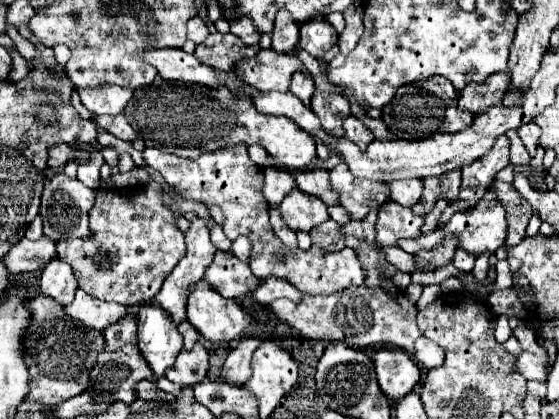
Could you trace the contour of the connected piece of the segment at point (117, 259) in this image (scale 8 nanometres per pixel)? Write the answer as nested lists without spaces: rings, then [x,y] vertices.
[[[155,180],[147,186],[135,186],[135,188],[123,188],[123,190],[101,188],[97,192],[97,202],[93,210],[89,212],[91,234],[79,240],[59,240],[57,242],[57,258],[71,266],[81,290],[85,290],[87,294],[95,298],[101,298],[107,302],[119,302],[125,306],[147,302],[161,290],[169,272],[185,256],[185,234],[175,226],[177,214],[167,210],[165,204],[161,202],[163,194],[173,200],[183,200],[177,192],[173,194],[163,192],[163,188]]]

